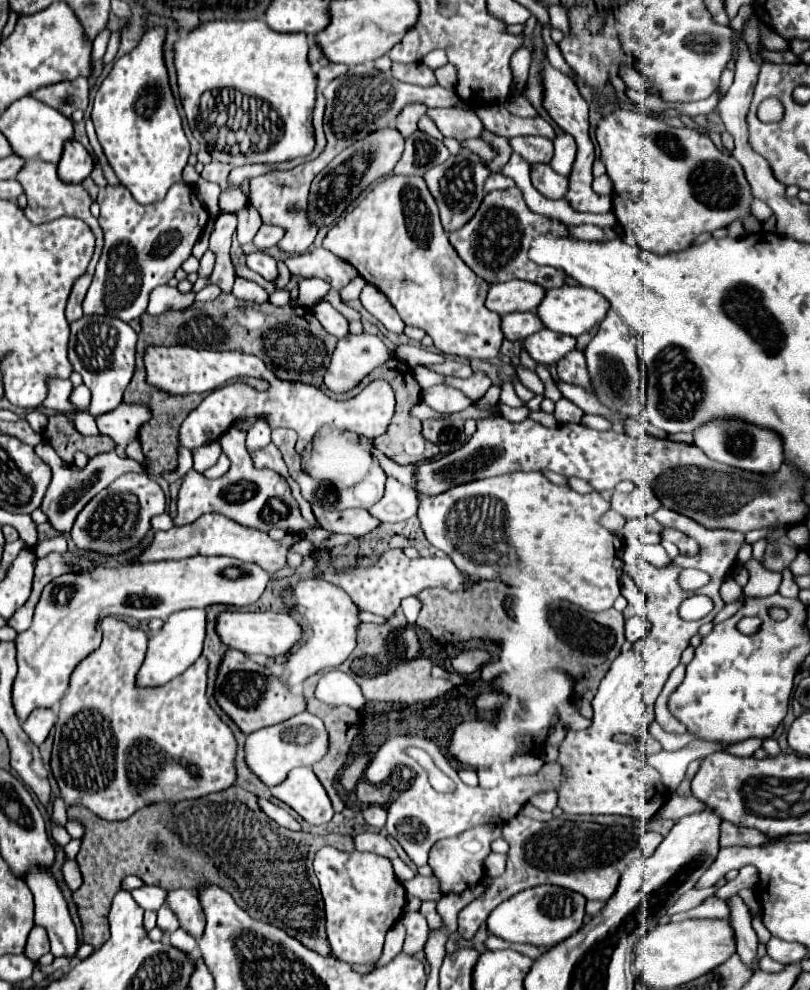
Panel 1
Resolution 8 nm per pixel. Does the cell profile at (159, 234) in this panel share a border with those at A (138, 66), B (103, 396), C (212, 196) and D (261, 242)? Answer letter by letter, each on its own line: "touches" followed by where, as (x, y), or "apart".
A: touches (147, 203)
B: touches (108, 315)
C: touches (201, 202)
D: apart

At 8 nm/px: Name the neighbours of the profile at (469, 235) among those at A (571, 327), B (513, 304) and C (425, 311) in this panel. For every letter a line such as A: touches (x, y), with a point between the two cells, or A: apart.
A: touches (555, 287)
B: touches (521, 280)
C: touches (465, 263)

